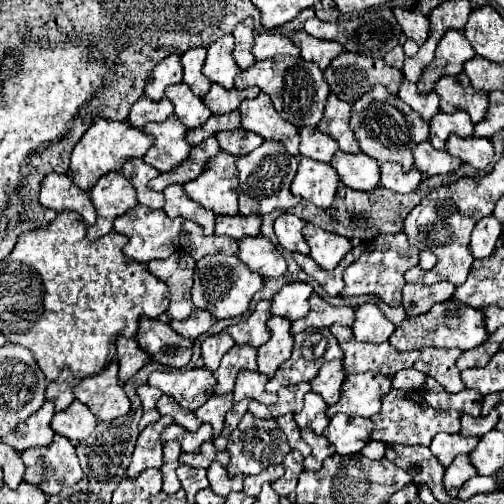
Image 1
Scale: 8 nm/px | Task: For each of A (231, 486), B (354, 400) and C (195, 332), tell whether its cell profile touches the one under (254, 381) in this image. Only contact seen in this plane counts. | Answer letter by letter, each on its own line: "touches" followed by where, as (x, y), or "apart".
A: apart
B: apart
C: apart

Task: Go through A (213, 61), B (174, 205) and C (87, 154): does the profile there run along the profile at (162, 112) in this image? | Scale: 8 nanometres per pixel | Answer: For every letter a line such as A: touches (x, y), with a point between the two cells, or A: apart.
A: apart
B: apart
C: touches (133, 125)

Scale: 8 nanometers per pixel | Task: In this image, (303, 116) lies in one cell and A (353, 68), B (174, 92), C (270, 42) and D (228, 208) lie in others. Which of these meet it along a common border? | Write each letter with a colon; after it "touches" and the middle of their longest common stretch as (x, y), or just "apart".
A: touches (326, 81)
B: apart
C: touches (277, 56)
D: apart

